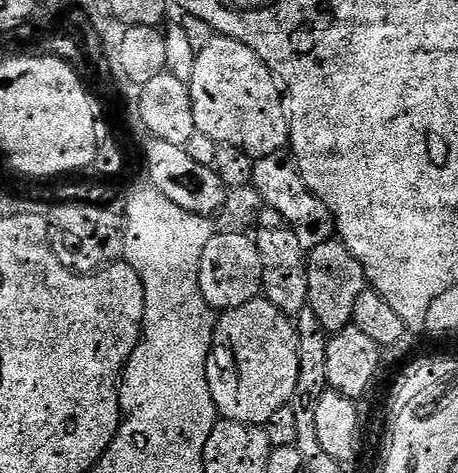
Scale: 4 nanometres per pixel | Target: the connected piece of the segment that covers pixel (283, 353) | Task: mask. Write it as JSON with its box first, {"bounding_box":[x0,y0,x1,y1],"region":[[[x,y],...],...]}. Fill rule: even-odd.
{"bounding_box":[219,296,298,426],"region":[[[253,296],[253,304],[227,316],[227,330],[231,336],[223,336],[223,348],[219,348],[219,352],[237,357],[243,372],[243,392],[247,392],[247,396],[239,396],[239,400],[243,400],[243,408],[235,412],[233,420],[263,426],[279,408],[290,402],[290,396],[295,394],[298,385],[293,340],[296,329],[290,315],[265,304],[264,296]]]}

